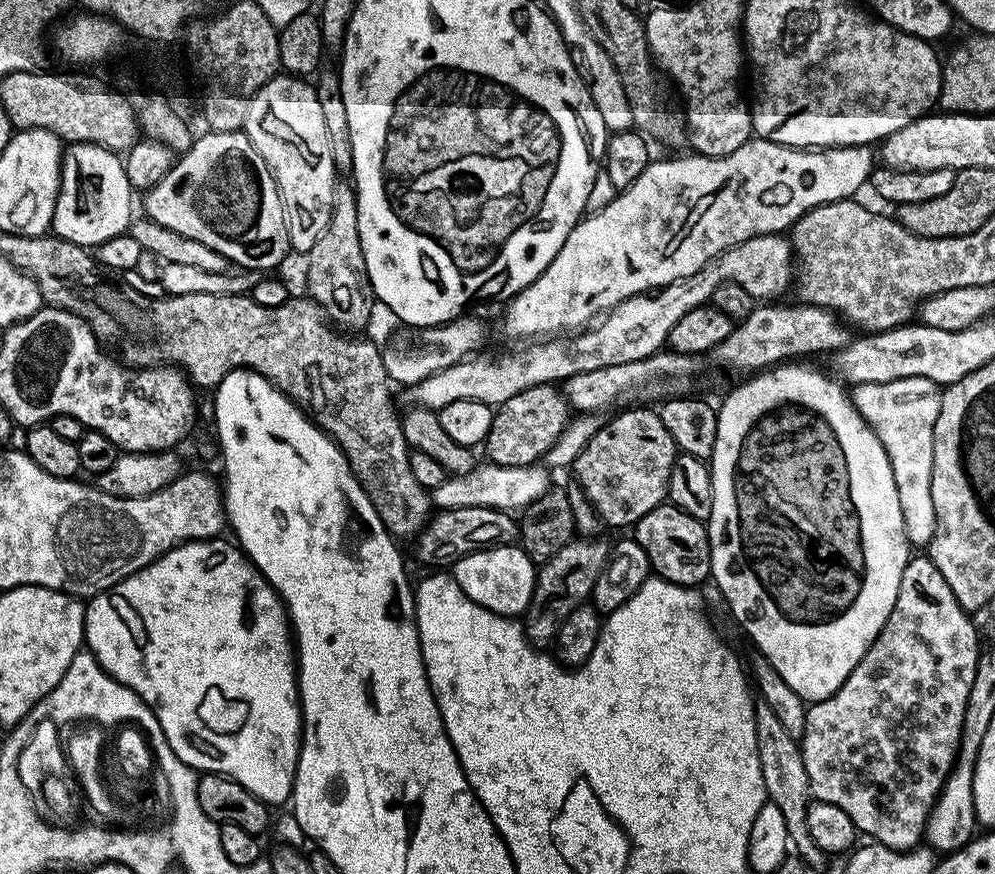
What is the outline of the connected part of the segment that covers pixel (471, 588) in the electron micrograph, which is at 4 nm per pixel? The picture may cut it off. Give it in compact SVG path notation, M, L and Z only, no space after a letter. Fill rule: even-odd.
M493 545L455 561L450 574L471 601L500 616L516 618L525 614L533 596L537 565L519 545Z

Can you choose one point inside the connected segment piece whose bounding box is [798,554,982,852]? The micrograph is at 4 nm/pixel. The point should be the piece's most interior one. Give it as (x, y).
(881, 748)

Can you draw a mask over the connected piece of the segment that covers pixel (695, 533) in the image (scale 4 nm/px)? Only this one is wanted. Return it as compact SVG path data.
M665 502L650 510L634 526L634 538L642 550L646 550L646 558L650 558L652 572L675 584L700 586L712 574L710 558L710 542L705 521L686 514L675 504Z

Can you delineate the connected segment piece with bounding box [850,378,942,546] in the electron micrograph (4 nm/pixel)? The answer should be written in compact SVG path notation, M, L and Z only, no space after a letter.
M902 378L894 382L858 384L851 389L852 405L882 442L894 470L902 518L909 545L926 546L934 538L934 498L930 494L934 422L938 422L941 385L926 378Z

